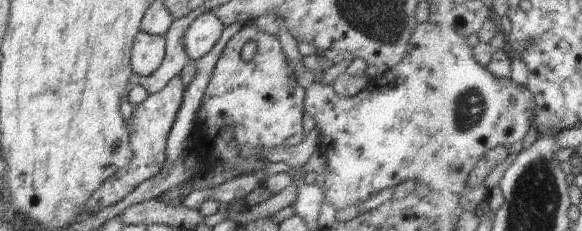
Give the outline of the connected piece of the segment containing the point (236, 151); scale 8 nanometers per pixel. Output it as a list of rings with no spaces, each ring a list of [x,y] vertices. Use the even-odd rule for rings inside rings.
[[[244,24],[242,28],[232,36],[226,43],[215,67],[212,76],[204,92],[204,99],[200,103],[196,119],[197,129],[192,135],[191,148],[194,150],[195,161],[198,165],[198,171],[194,178],[200,178],[204,174],[218,168],[228,170],[230,166],[239,169],[237,175],[229,178],[234,180],[238,176],[256,176],[263,180],[261,169],[268,162],[262,157],[262,150],[276,147],[299,148],[304,136],[302,128],[302,116],[304,113],[304,98],[306,98],[305,83],[299,83],[299,80],[292,78],[293,70],[290,69],[289,61],[284,56],[284,51],[278,38],[261,31],[254,24]],[[246,42],[256,42],[257,50],[254,58],[250,61],[244,61],[241,56],[242,48]]]

